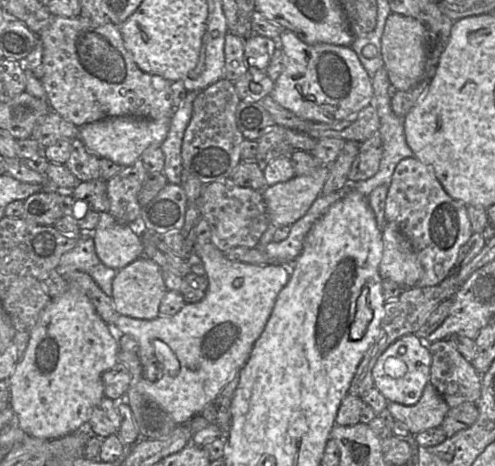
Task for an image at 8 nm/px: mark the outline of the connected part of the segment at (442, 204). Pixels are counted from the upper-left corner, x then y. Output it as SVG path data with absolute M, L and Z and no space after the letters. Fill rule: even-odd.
M415 157L397 165L386 198L385 217L395 222L412 244L423 268L417 287L440 284L456 269L461 248L472 234L467 205L450 197L437 179L434 168Z

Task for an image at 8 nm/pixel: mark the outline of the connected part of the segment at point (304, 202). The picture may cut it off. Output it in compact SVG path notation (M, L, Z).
M319 166L309 175L266 186L262 193L270 223L291 226L302 218L322 193L329 172L328 166Z

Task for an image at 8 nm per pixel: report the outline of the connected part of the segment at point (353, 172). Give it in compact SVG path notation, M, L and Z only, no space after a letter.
M379 133L373 134L361 143L359 154L348 175L348 183L356 183L373 177L379 170L382 153L383 145Z

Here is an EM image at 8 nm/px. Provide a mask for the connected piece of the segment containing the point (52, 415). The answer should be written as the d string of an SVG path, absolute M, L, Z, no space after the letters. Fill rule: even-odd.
M71 288L60 297L52 299L41 312L34 326L24 355L17 362L13 374L7 380L10 391L10 407L15 412L19 427L29 436L47 440L59 439L87 426L91 413L104 396L104 374L118 363L119 344L111 335L109 326L98 315L90 299L79 289Z

